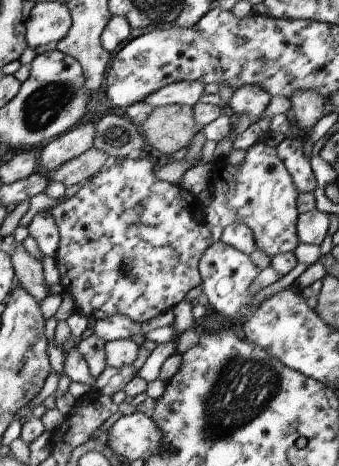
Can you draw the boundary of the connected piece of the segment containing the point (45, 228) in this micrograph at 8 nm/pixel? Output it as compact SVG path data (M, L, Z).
M46 210L37 212L27 225L27 230L40 253L53 257L58 247L59 235L52 216Z

